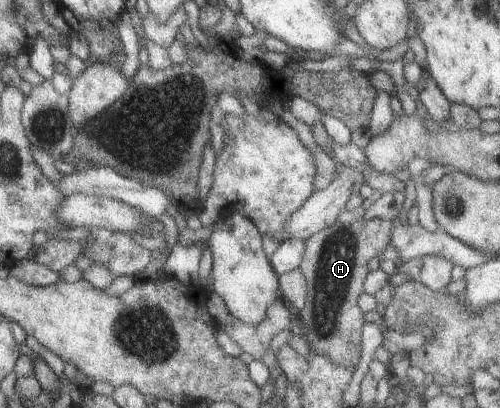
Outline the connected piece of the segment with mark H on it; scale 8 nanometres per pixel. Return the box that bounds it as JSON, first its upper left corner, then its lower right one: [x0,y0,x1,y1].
[296,220,391,369]

